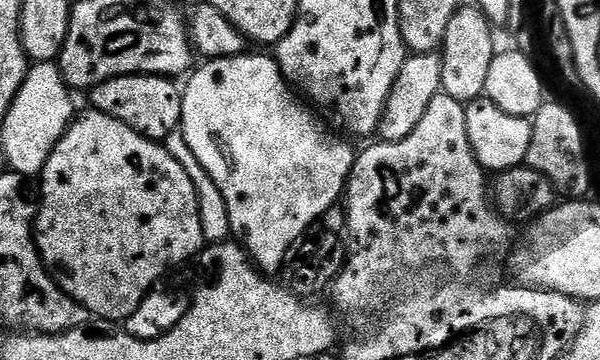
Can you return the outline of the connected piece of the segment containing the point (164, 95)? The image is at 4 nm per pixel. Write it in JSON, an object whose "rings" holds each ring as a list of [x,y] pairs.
{"rings":[[[122,75],[90,88],[90,106],[125,125],[129,125],[146,139],[166,141],[180,130],[183,122],[181,105],[183,93],[180,84],[166,75]]]}

